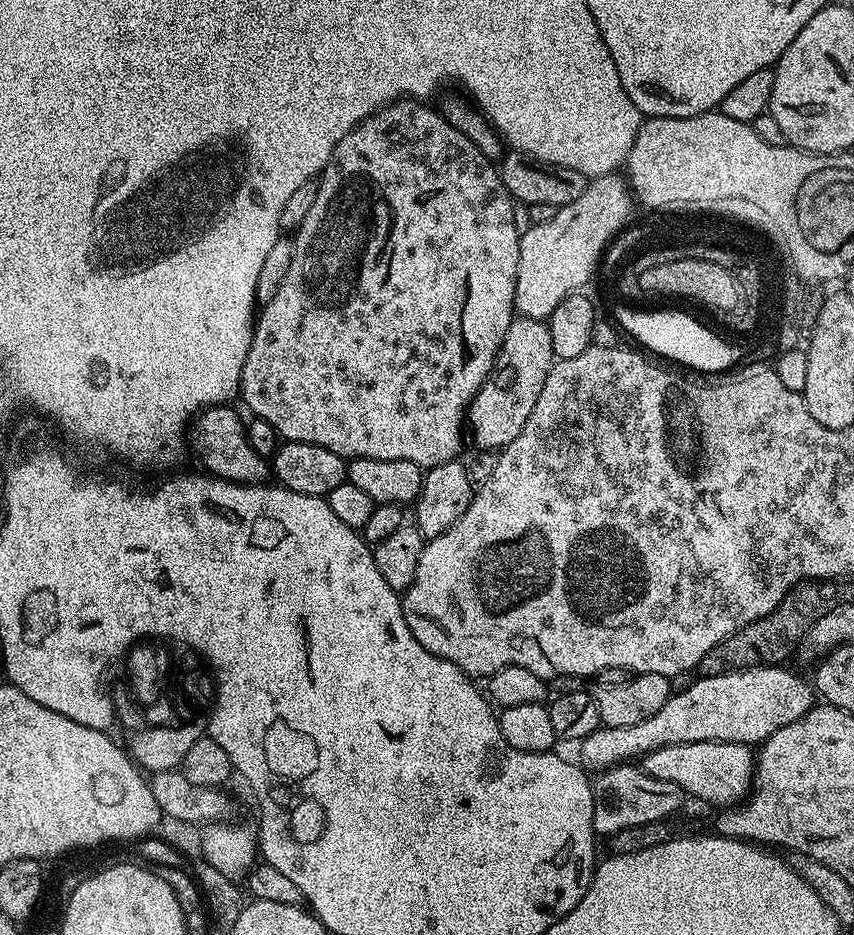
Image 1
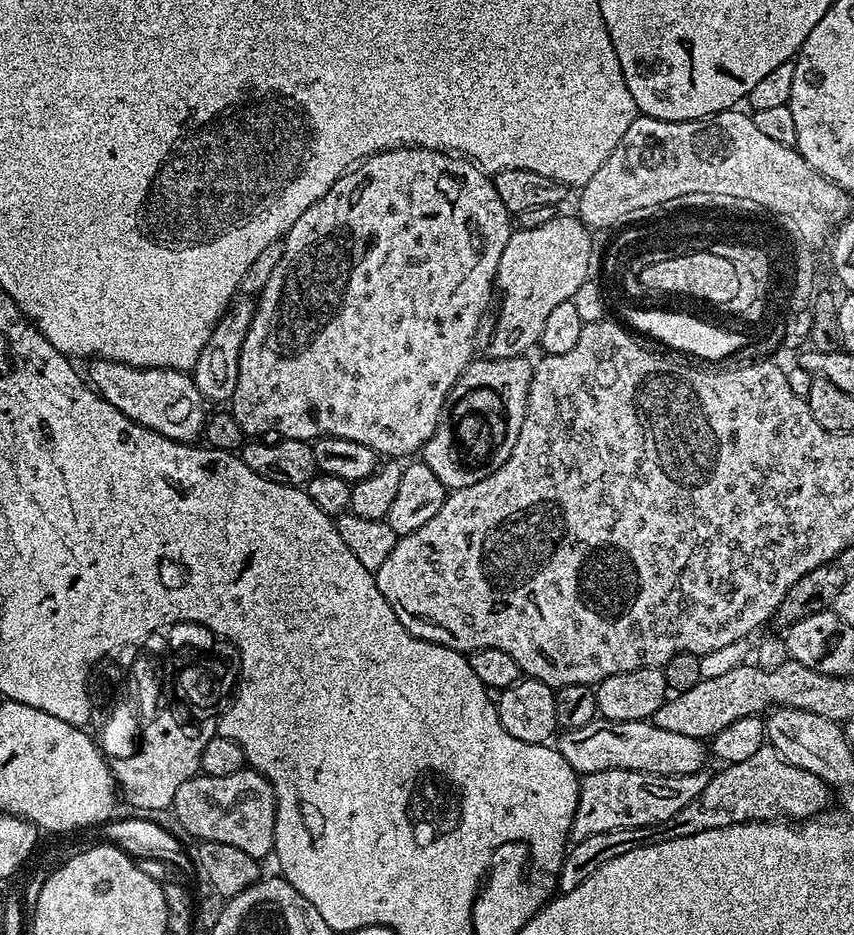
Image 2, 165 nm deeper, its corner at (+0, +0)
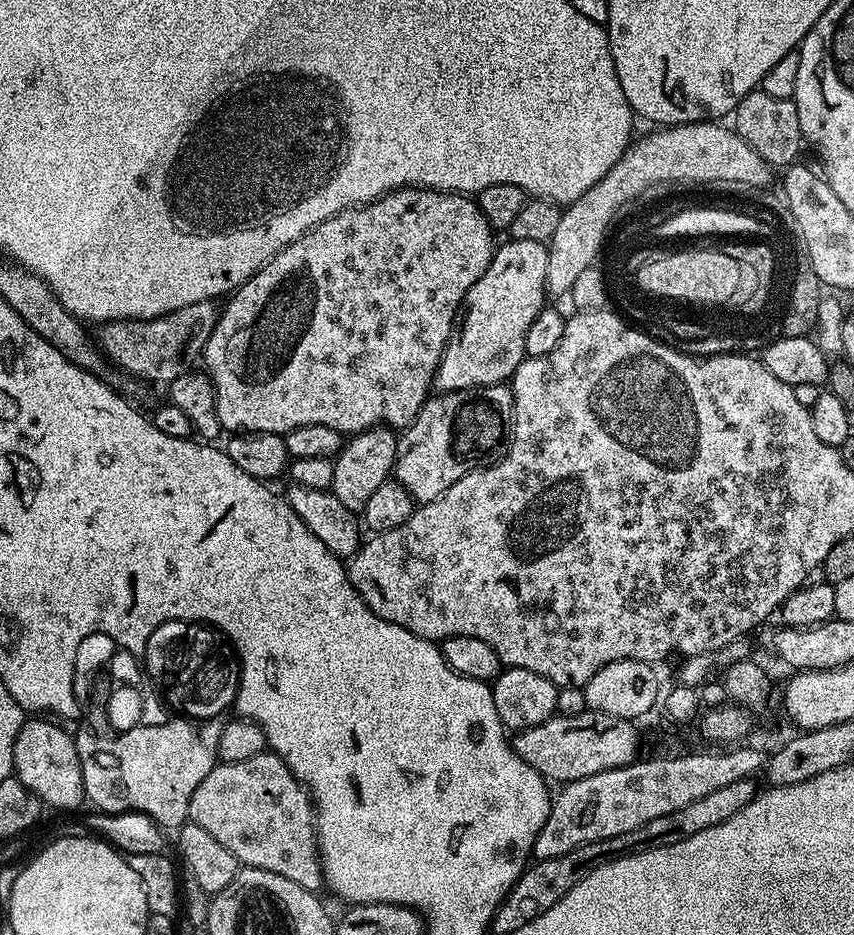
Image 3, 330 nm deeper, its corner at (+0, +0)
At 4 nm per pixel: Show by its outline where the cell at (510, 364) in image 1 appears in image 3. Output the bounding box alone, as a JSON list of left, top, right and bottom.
[394,383,512,505]

